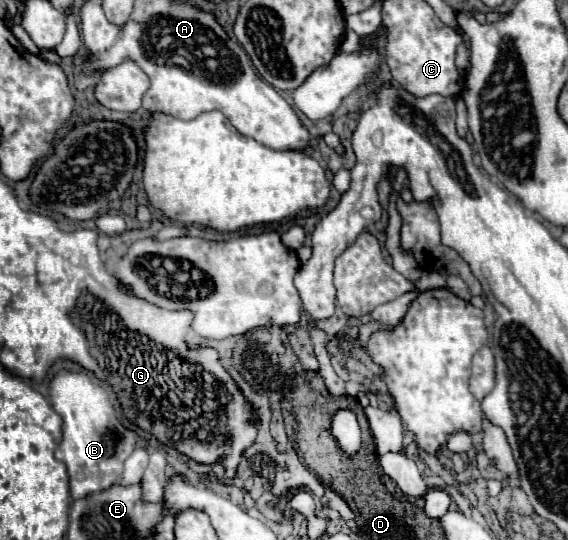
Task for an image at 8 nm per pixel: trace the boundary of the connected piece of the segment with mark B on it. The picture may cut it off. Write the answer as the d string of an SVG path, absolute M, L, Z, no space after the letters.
M62 368L50 380L48 394L52 408L62 416L62 442L56 448L56 458L68 468L72 498L84 498L120 482L124 460L134 452L138 436L120 422L112 400L112 388L88 370L72 372Z

